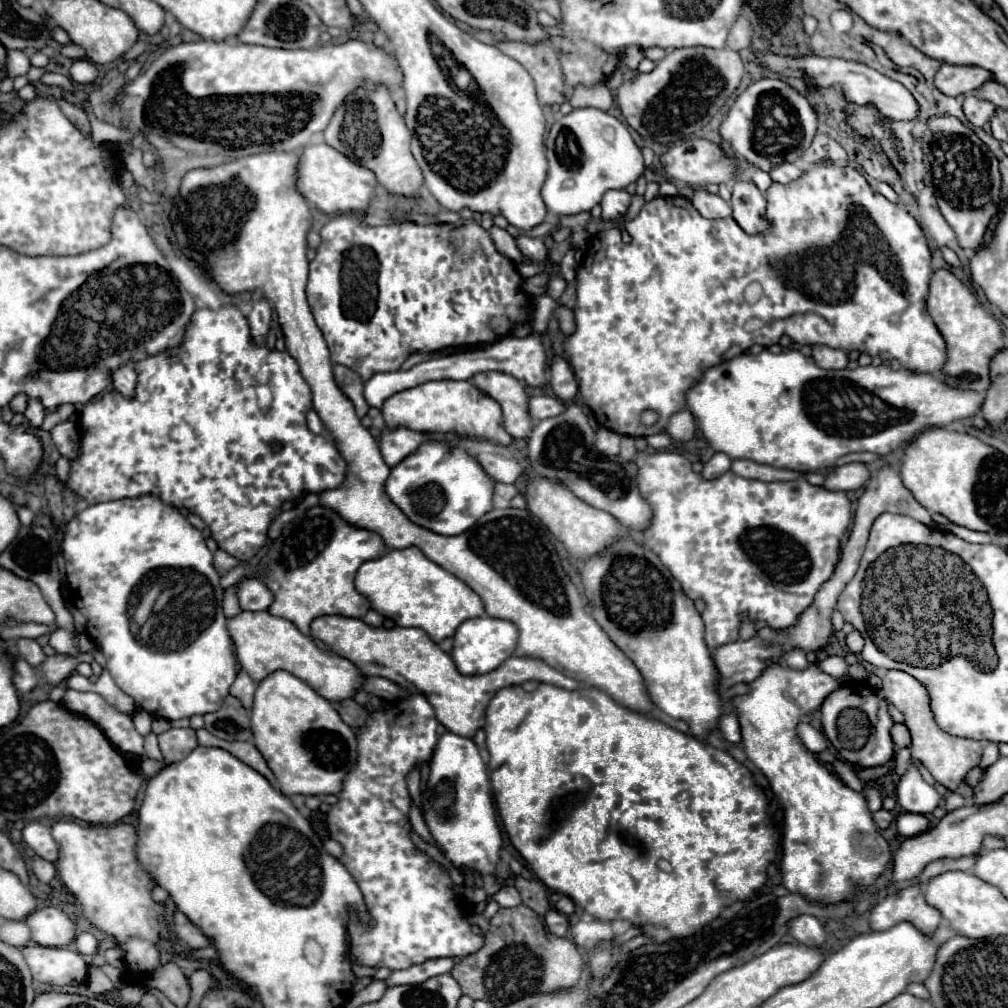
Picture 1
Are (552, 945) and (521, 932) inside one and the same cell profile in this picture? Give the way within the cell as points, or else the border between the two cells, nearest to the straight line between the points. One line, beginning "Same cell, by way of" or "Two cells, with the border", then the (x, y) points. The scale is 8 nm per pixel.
Same cell, by way of (522, 931)

